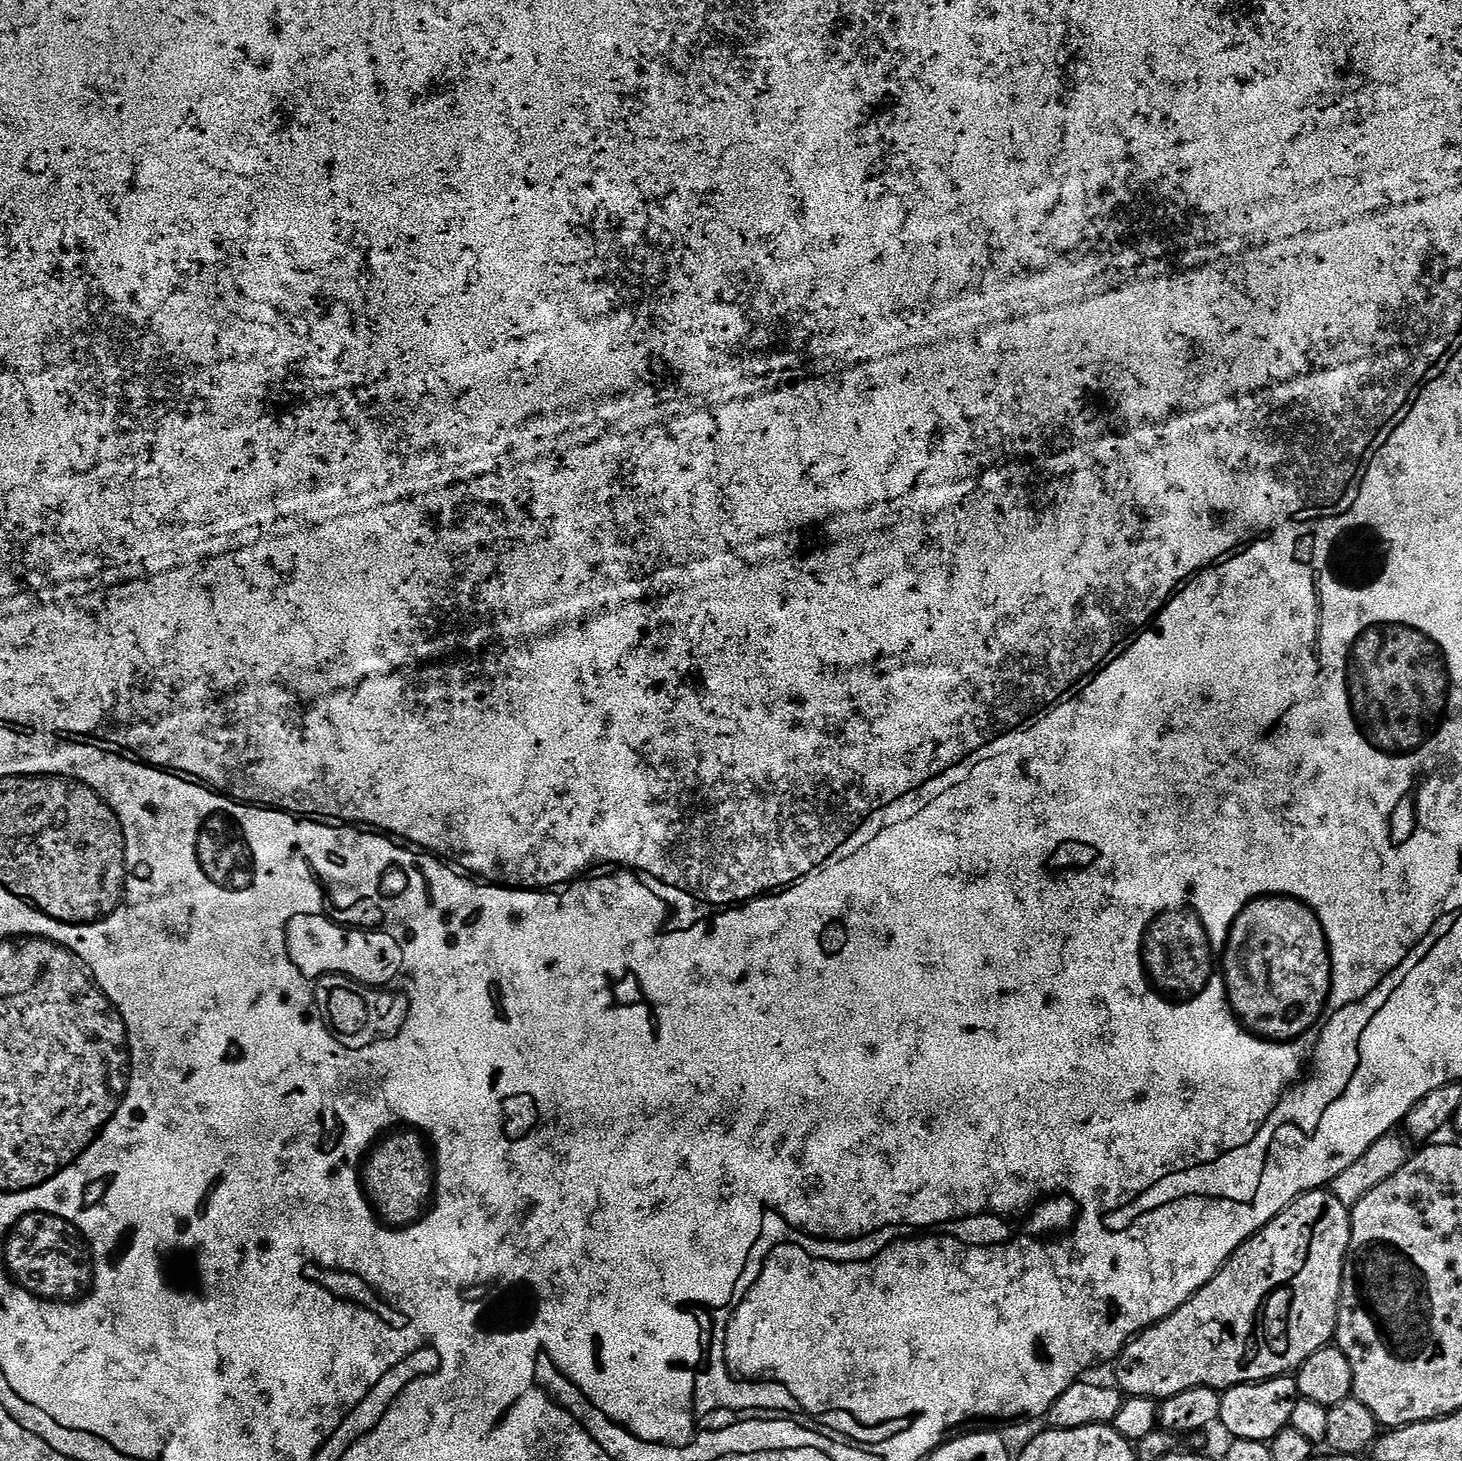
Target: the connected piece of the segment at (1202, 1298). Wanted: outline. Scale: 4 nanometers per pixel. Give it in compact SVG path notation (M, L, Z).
M1317 1190L1300 1196L1284 1212L1273 1218L1261 1232L1255 1232L1239 1250L1234 1253L1220 1272L1201 1292L1195 1292L1191 1300L1185 1302L1173 1316L1160 1320L1152 1327L1144 1329L1120 1353L1116 1368L1116 1380L1121 1393L1125 1397L1151 1396L1157 1402L1168 1400L1174 1394L1182 1394L1182 1390L1195 1388L1215 1388L1223 1390L1236 1384L1257 1384L1259 1380L1273 1380L1276 1376L1295 1373L1304 1365L1306 1358L1318 1350L1329 1347L1336 1334L1336 1319L1340 1313L1340 1291L1344 1285L1344 1265L1348 1259L1348 1247L1352 1237L1352 1214L1350 1208L1343 1205L1331 1190Z

